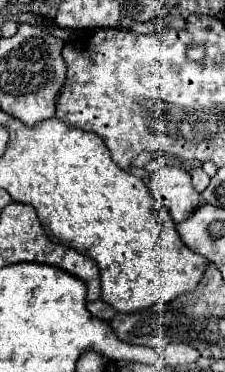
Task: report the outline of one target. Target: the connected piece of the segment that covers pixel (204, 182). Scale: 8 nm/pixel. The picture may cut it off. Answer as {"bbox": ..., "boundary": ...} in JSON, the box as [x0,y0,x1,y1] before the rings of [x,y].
{"bbox":[189,168,209,194],"boundary":[[[195,168],[195,170],[191,170],[189,174],[191,174],[191,178],[193,178],[195,190],[201,194],[201,192],[209,186],[209,176],[203,172],[203,168]]]}

